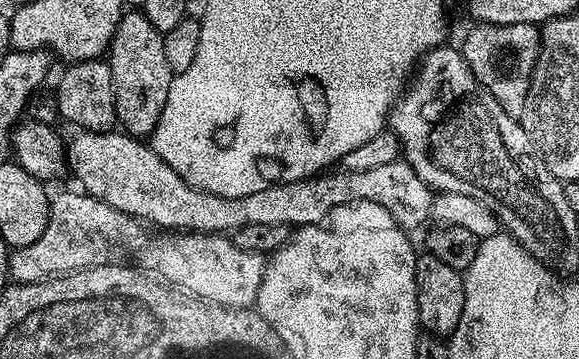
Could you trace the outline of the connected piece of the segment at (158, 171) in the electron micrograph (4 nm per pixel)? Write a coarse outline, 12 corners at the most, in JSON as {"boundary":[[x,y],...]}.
{"boundary":[[119,130],[66,145],[78,187],[163,230],[322,225],[377,202],[412,230],[433,189],[400,158],[245,198],[187,184]]}

